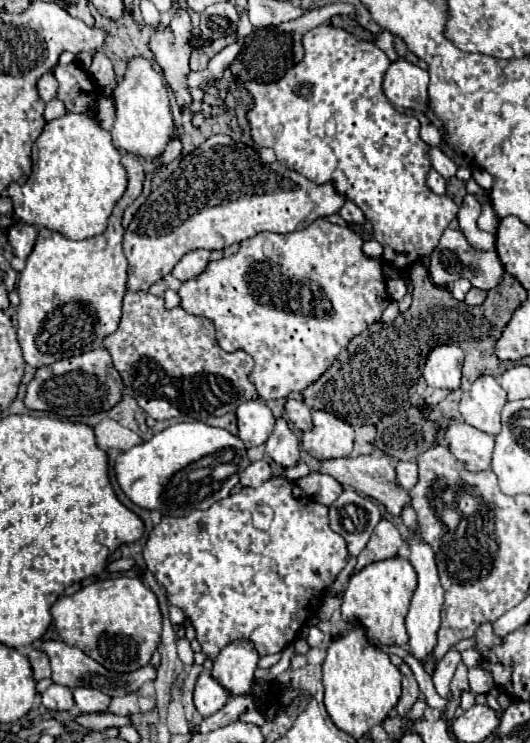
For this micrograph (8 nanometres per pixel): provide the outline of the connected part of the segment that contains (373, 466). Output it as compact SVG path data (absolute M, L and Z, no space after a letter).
M368 454L368 456L356 456L356 458L338 458L338 460L322 460L320 472L330 474L336 478L342 486L352 486L354 490L362 492L368 498L374 498L380 502L388 514L400 518L404 506L410 506L410 492L404 490L396 480L396 468L394 462L384 454Z

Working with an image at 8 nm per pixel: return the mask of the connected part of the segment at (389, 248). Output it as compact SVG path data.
M330 24L316 26L304 34L304 60L290 68L286 76L272 84L248 82L254 106L248 112L252 138L258 148L274 148L278 162L300 172L316 184L334 182L340 196L354 202L372 224L374 238L384 246L384 260L392 268L404 270L418 258L426 258L438 246L442 232L456 218L458 206L450 196L438 196L426 186L430 168L426 150L420 140L420 122L416 116L400 114L388 102L382 90L382 80L390 68L388 56L372 42L356 40L342 28Z

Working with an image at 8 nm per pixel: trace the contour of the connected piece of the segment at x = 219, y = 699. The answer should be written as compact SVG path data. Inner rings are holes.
M202 672L196 690L194 690L194 706L202 716L212 716L218 712L230 698L230 692L220 686L208 672Z

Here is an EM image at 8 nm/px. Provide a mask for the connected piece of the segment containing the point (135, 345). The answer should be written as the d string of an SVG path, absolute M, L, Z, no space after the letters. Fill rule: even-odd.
M128 292L124 296L118 330L104 338L104 346L112 354L114 368L124 380L124 394L132 396L138 406L156 420L178 416L202 420L202 412L208 416L222 416L226 412L234 412L240 402L256 398L256 388L248 380L248 372L252 370L254 360L246 352L224 352L216 342L214 324L208 318L192 316L182 308L168 310L162 296L154 296L150 292Z

